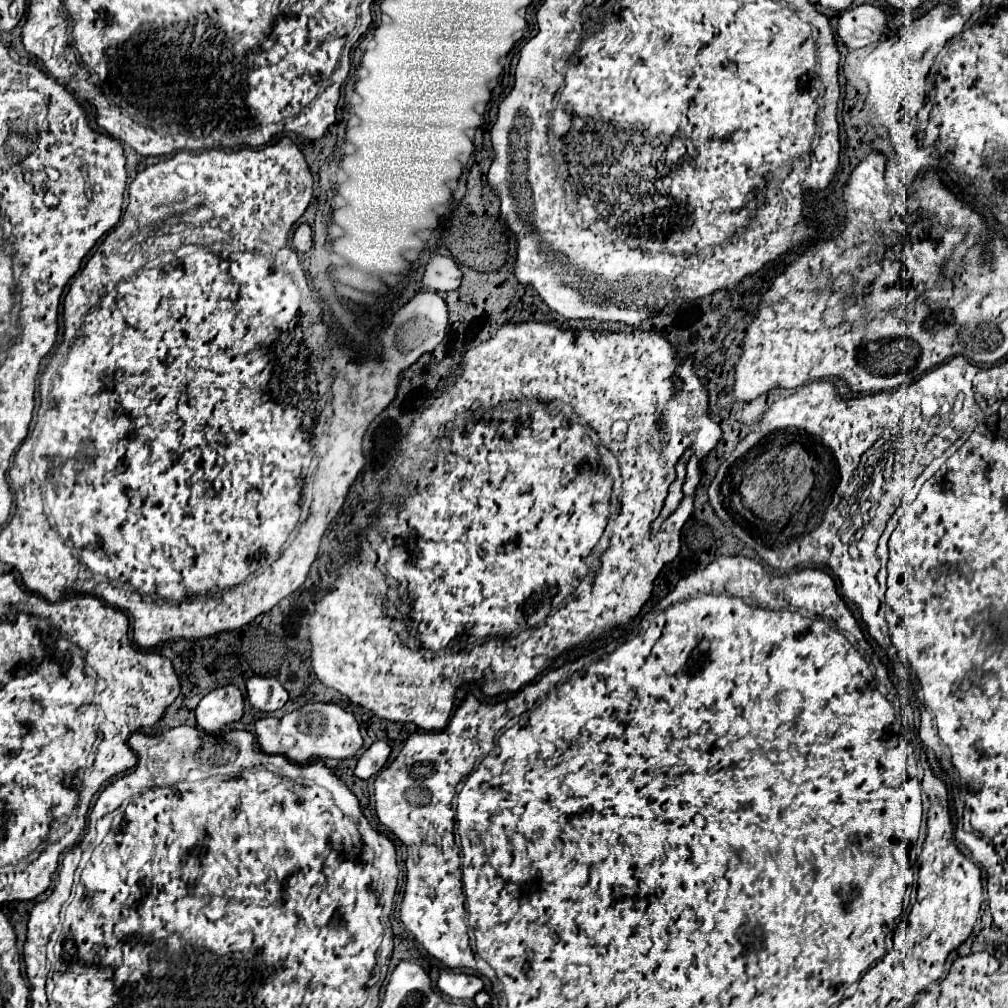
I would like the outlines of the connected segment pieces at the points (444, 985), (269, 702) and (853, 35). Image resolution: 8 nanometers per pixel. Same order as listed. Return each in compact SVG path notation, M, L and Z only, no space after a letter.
M442 970L436 982L436 988L450 996L450 998L472 998L476 996L476 992L482 990L482 980L478 976L470 976L470 974L462 974L462 972L452 972L452 970Z
M252 676L246 680L248 702L262 712L272 712L288 702L288 692L272 676Z
M866 2L862 6L842 12L836 32L850 50L856 50L878 42L882 38L884 26L886 14L880 8Z

